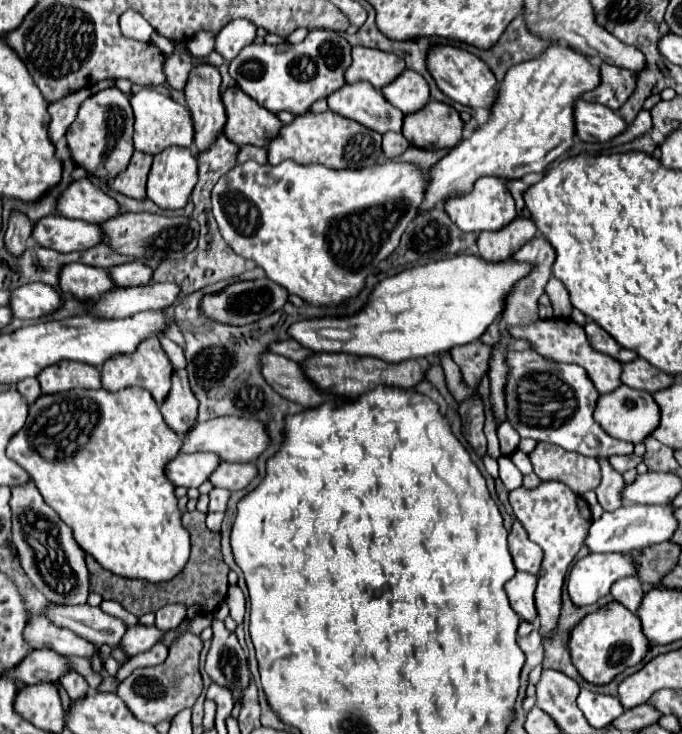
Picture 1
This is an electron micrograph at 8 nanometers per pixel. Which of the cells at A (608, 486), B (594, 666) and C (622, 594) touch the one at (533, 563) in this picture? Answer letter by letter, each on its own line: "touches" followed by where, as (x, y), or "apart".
A: apart
B: apart
C: apart

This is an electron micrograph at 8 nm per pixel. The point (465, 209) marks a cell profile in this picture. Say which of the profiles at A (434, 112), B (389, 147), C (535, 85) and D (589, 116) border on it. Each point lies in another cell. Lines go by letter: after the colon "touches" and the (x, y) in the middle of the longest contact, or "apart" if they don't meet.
A: apart
B: apart
C: touches (473, 185)
D: apart

